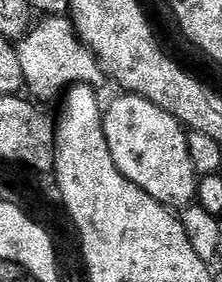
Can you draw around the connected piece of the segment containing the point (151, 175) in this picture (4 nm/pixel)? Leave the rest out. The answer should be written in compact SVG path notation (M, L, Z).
M122 93L111 107L109 104L105 108L102 124L118 168L144 193L151 195L157 203L167 209L185 209L195 202L200 176L193 165L187 128L183 127L174 115L148 101L143 95Z

